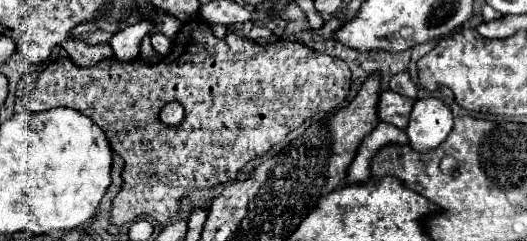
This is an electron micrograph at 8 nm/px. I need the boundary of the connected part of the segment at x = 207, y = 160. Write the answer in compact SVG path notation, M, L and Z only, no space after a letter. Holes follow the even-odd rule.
M192 17L172 39L172 51L158 63L146 63L142 57L130 61L110 57L94 67L76 67L68 57L60 57L38 75L32 87L26 89L22 103L28 113L72 107L90 115L90 119L106 133L112 151L124 159L122 187L110 209L112 225L132 223L142 215L166 225L190 191L212 189L220 183L234 181L248 161L262 157L306 119L316 113L336 111L350 91L350 75L352 73L342 59L318 53L298 41L278 39L260 45L236 33L226 33L224 39L218 39L204 19ZM166 99L176 99L184 107L182 123L166 125L160 121Z

